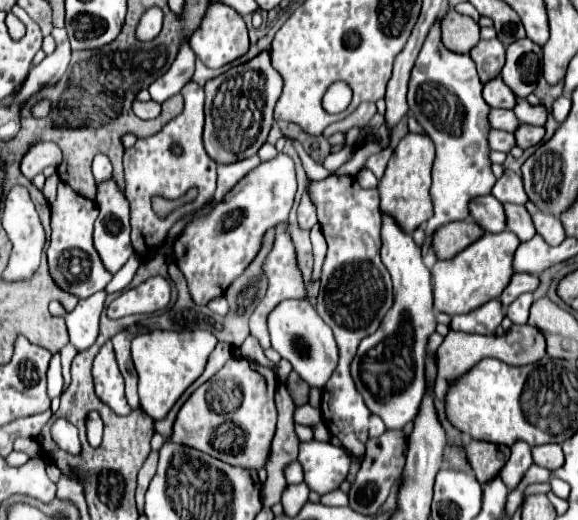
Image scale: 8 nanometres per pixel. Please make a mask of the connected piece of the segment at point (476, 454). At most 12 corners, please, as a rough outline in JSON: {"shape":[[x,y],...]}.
{"shape":[[472,439],[464,455],[478,483],[494,479],[510,447]]}

